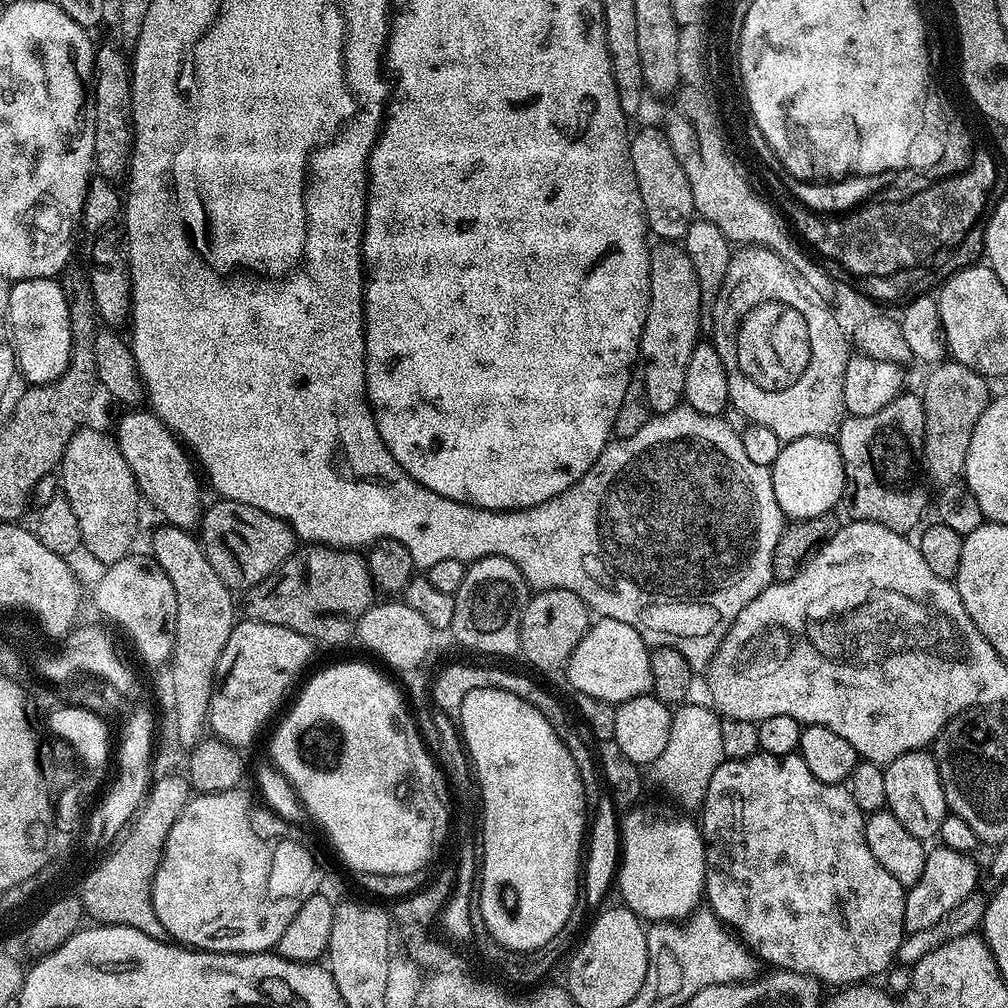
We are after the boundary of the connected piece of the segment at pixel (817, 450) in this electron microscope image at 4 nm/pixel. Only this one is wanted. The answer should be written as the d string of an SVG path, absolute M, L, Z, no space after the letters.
M803 436L797 440L787 441L781 447L778 458L772 463L770 469L774 482L774 498L778 506L784 511L789 521L809 520L819 516L827 516L833 511L832 508L840 500L840 495L845 495L846 481L844 479L844 463L840 448L835 439L826 436Z

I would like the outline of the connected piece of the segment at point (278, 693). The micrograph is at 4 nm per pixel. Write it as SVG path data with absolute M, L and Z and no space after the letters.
M247 618L233 624L230 638L226 638L226 646L218 658L216 679L212 685L210 710L208 711L208 728L211 735L224 740L233 748L247 749L247 744L256 740L256 735L264 728L264 723L281 711L280 703L284 695L292 688L292 683L300 676L300 671L308 664L312 656L313 641L307 640L294 630L286 630L286 626L270 626L266 622L258 622Z

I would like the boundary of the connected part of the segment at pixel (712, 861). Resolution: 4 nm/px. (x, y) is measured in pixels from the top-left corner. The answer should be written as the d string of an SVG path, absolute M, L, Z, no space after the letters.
M759 751L750 758L729 760L727 758L714 770L714 778L710 778L710 786L704 795L702 813L702 835L704 837L704 896L707 907L719 920L728 925L761 961L764 960L776 970L801 972L803 976L811 976L813 980L835 986L851 986L859 982L868 982L871 976L883 977L897 959L900 943L905 938L904 931L904 898L906 889L897 880L890 878L882 866L878 866L878 858L870 854L870 846L866 846L864 833L865 813L858 810L854 798L844 784L827 784L818 782L814 774L810 774L810 766L798 754L775 756Z

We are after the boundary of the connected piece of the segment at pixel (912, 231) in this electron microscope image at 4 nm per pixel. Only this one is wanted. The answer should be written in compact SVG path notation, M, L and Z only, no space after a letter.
M989 150L973 151L971 164L964 172L959 173L961 180L937 179L904 201L896 201L893 204L867 202L843 215L823 215L809 211L806 220L815 228L805 230L803 243L817 248L826 259L841 264L846 271L853 272L853 277L856 278L885 276L895 272L921 270L920 268L926 267L927 264L935 265L943 257L940 256L943 252L951 253L964 241L969 230L981 223L980 214L984 207L986 207L985 210L989 207L989 197L992 196L992 187L998 171L998 165L992 155L993 153Z

